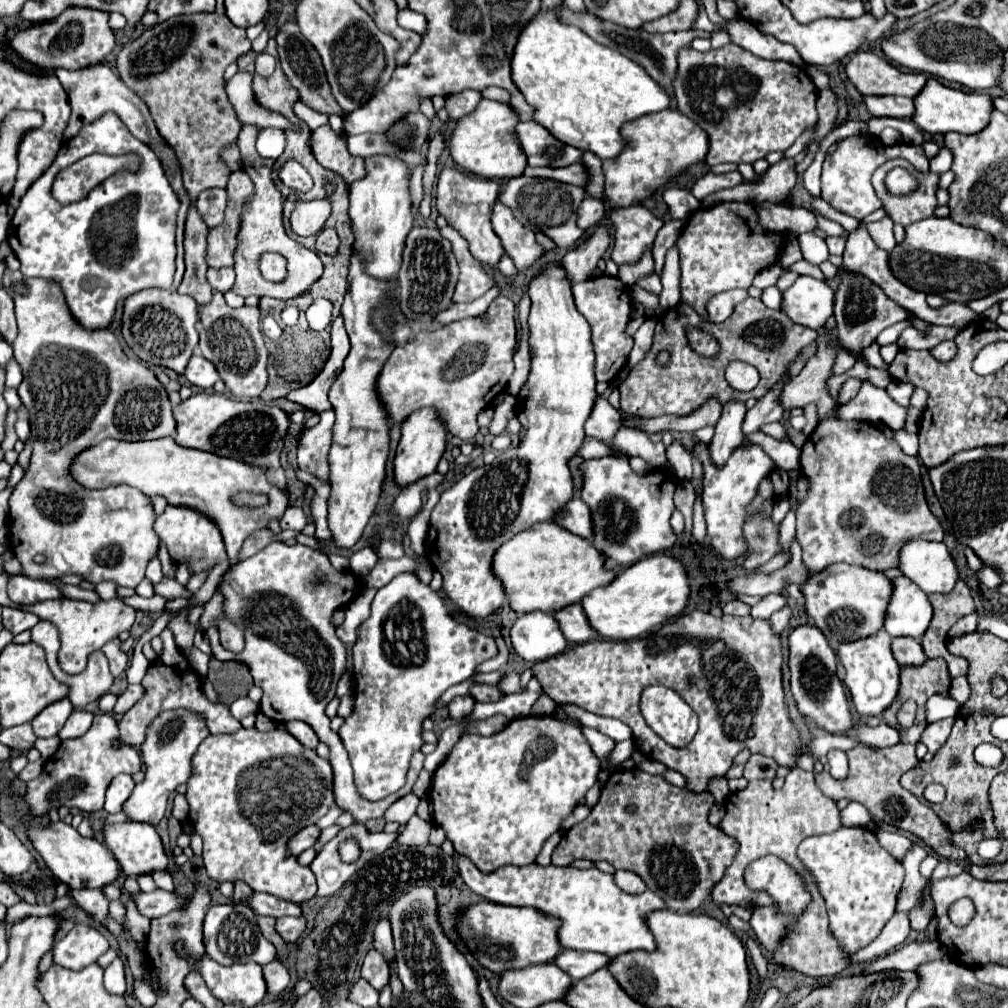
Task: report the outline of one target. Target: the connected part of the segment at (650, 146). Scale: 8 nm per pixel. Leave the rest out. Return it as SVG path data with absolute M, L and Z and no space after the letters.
M662 110L630 120L622 126L620 134L626 138L626 148L622 154L602 162L606 176L606 198L610 198L614 206L628 206L636 200L644 202L654 190L662 188L676 174L696 162L704 162L708 150L706 132L678 110Z

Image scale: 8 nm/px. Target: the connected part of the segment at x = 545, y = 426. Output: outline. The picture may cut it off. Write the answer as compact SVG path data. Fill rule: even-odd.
M548 266L530 284L530 352L532 370L528 382L518 394L518 418L522 424L520 444L514 450L504 450L492 464L474 468L470 474L462 476L450 488L440 494L438 504L432 510L430 530L426 538L426 556L434 570L444 578L442 590L446 596L470 618L484 620L492 616L506 600L502 584L490 572L490 562L498 546L502 546L510 536L520 530L530 528L536 522L550 522L558 508L562 508L574 494L570 470L566 462L574 456L584 436L584 422L594 408L596 392L595 354L590 342L590 324L578 312L572 300L570 282L562 274L560 266Z

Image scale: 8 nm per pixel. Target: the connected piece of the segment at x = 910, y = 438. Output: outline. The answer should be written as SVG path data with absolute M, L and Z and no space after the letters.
M904 428L894 430L892 434L894 434L894 440L900 444L900 448L906 454L910 454L910 456L916 456L918 454L918 436L916 434L912 434L912 432L904 430Z

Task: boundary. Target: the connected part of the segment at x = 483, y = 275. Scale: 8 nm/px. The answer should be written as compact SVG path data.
M450 226L440 228L440 234L446 240L450 240L452 252L460 266L460 278L458 278L452 302L472 302L472 300L480 298L482 294L486 294L494 286L494 280L492 280L490 272L486 272L486 268L468 254L466 240L462 240L460 234Z

